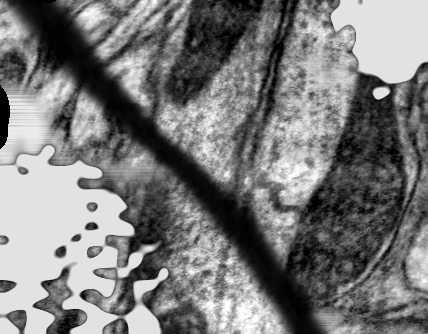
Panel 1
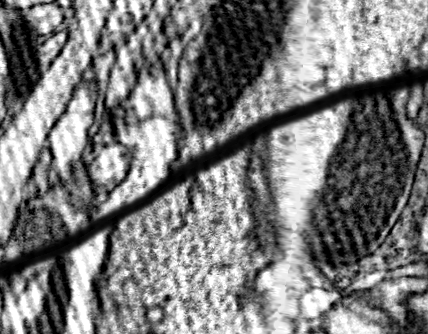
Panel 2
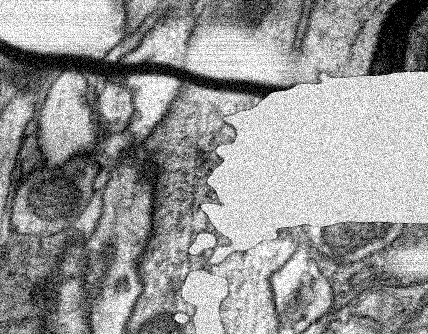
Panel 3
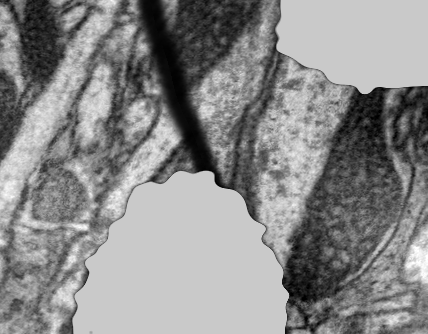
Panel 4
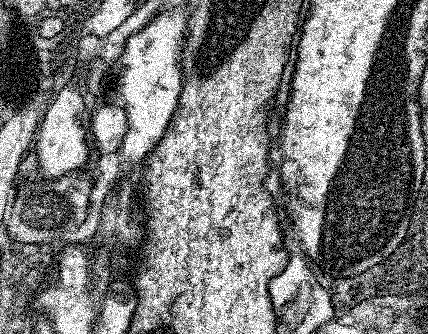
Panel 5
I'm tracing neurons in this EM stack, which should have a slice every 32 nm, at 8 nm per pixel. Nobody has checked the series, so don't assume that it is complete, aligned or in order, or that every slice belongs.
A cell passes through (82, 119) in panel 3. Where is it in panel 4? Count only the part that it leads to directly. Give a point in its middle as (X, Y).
(96, 107)

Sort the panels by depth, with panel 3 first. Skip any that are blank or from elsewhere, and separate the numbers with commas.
3, 5, 1, 4, 2

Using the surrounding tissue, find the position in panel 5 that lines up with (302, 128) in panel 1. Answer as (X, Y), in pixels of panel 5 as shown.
(319, 113)

